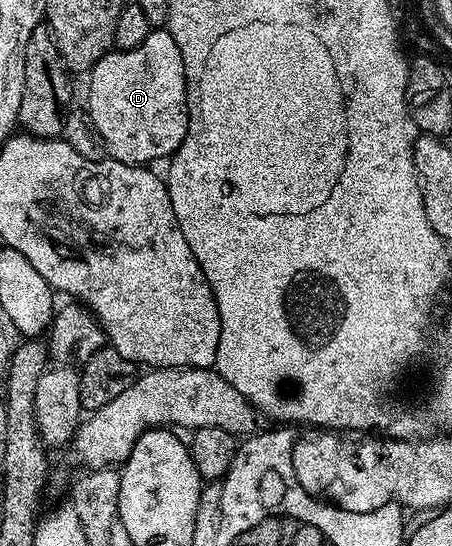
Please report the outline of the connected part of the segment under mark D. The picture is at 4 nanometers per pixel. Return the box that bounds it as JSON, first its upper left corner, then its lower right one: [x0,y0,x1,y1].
[87,28,189,166]

